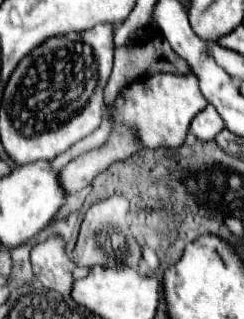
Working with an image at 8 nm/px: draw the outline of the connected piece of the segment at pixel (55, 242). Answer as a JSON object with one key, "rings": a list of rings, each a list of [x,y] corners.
{"rings":[[[49,237],[47,241],[35,245],[31,251],[31,263],[35,277],[43,287],[59,291],[61,295],[71,293],[71,271],[75,269],[75,263],[67,257],[61,237]]]}

